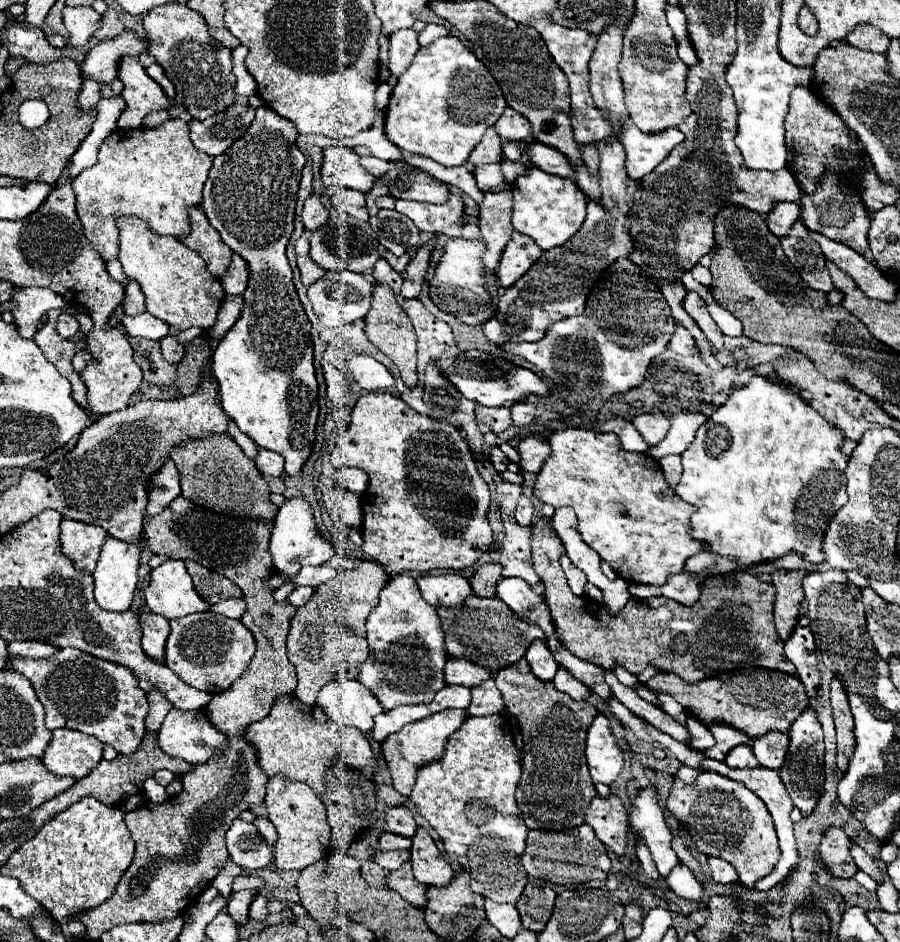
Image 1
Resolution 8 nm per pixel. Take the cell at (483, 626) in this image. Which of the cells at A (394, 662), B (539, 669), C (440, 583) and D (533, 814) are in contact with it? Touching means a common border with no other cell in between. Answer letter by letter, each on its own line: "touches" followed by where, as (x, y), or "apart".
A: touches (442, 633)
B: touches (532, 642)
C: touches (456, 606)
D: touches (509, 665)

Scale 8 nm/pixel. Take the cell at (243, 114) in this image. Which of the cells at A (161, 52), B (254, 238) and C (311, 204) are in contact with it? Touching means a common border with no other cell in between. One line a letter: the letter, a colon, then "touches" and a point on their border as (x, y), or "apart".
A: touches (212, 114)
B: touches (239, 137)
C: apart

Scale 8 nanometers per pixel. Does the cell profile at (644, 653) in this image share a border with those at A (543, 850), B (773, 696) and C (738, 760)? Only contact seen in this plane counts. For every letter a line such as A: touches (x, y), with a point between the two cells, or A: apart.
A: apart
B: touches (724, 672)
C: apart

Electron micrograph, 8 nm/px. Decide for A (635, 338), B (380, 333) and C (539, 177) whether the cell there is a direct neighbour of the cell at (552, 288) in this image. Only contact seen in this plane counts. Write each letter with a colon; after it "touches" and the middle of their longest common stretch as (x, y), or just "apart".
A: touches (542, 336)
B: apart
C: touches (575, 233)

